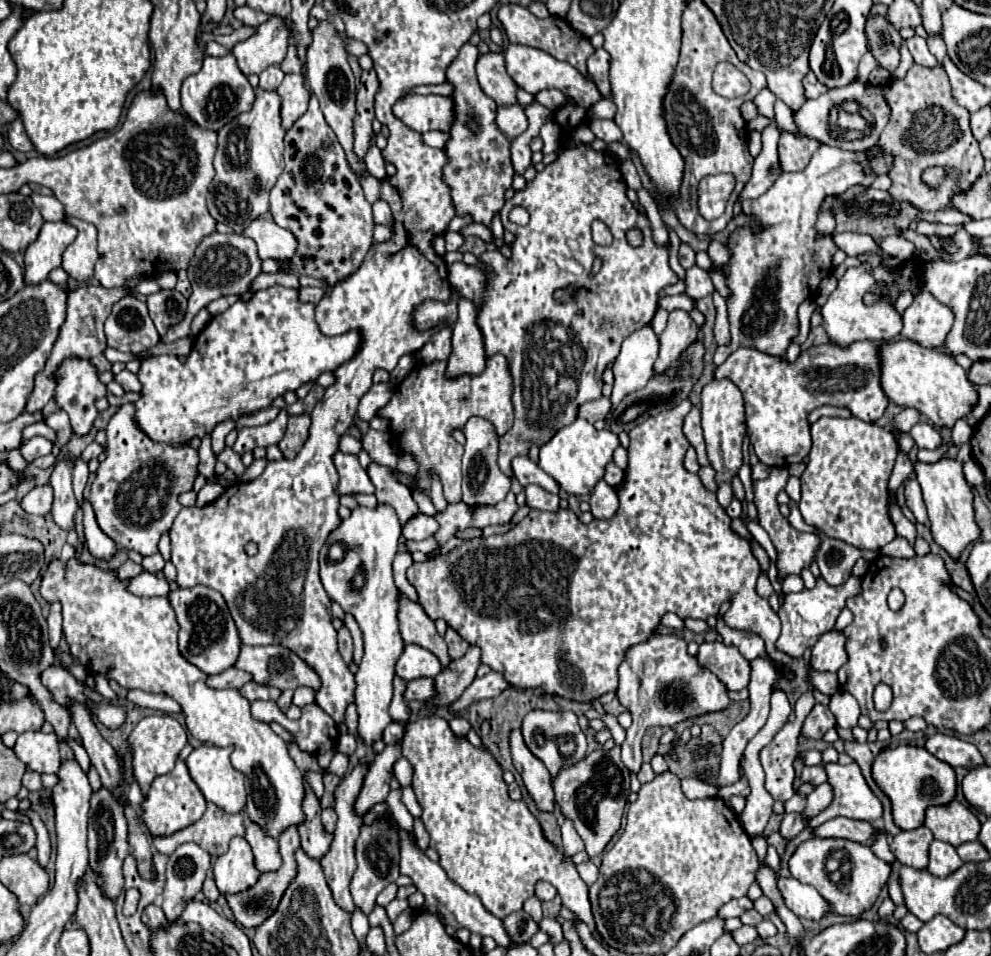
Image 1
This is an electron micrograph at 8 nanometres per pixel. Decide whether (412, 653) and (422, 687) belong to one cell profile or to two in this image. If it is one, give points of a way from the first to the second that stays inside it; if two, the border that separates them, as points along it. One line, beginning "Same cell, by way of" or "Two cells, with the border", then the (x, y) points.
Two cells, with the border (406, 681), (413, 681), (417, 678), (426, 677), (434, 678)

